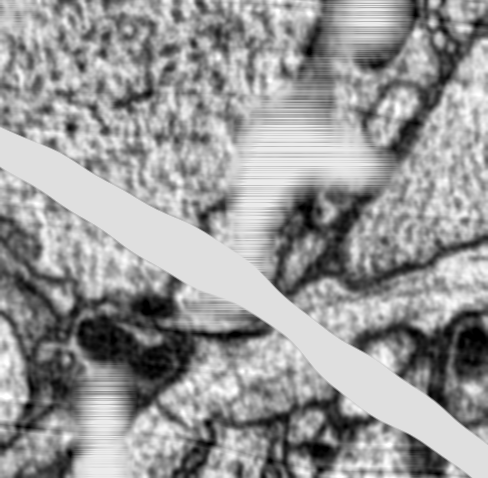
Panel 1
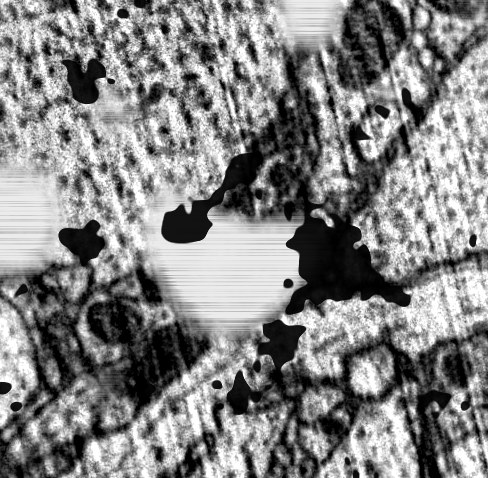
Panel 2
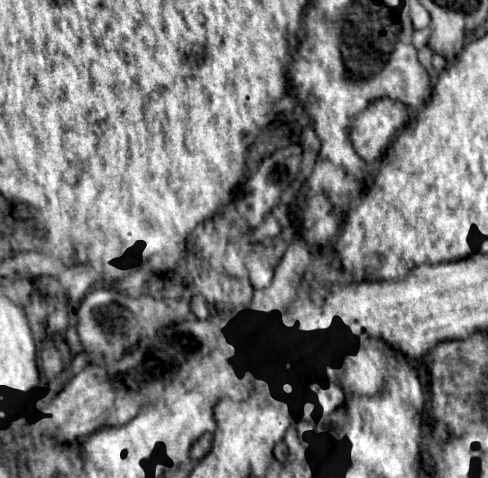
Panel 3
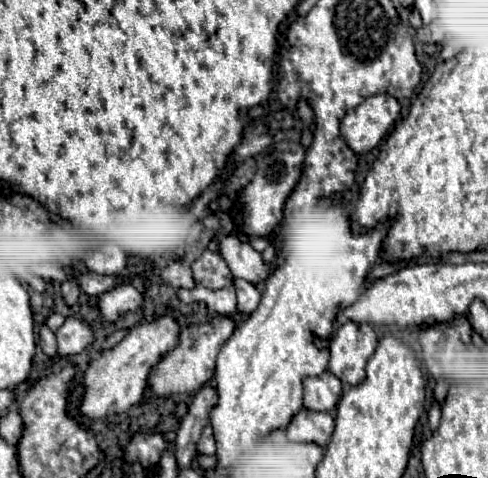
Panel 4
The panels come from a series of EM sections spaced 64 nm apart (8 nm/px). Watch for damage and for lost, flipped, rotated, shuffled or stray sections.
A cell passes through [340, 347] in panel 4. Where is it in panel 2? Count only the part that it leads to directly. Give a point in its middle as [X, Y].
[371, 373]

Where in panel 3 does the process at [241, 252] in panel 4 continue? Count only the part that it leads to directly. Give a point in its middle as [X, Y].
[262, 261]

